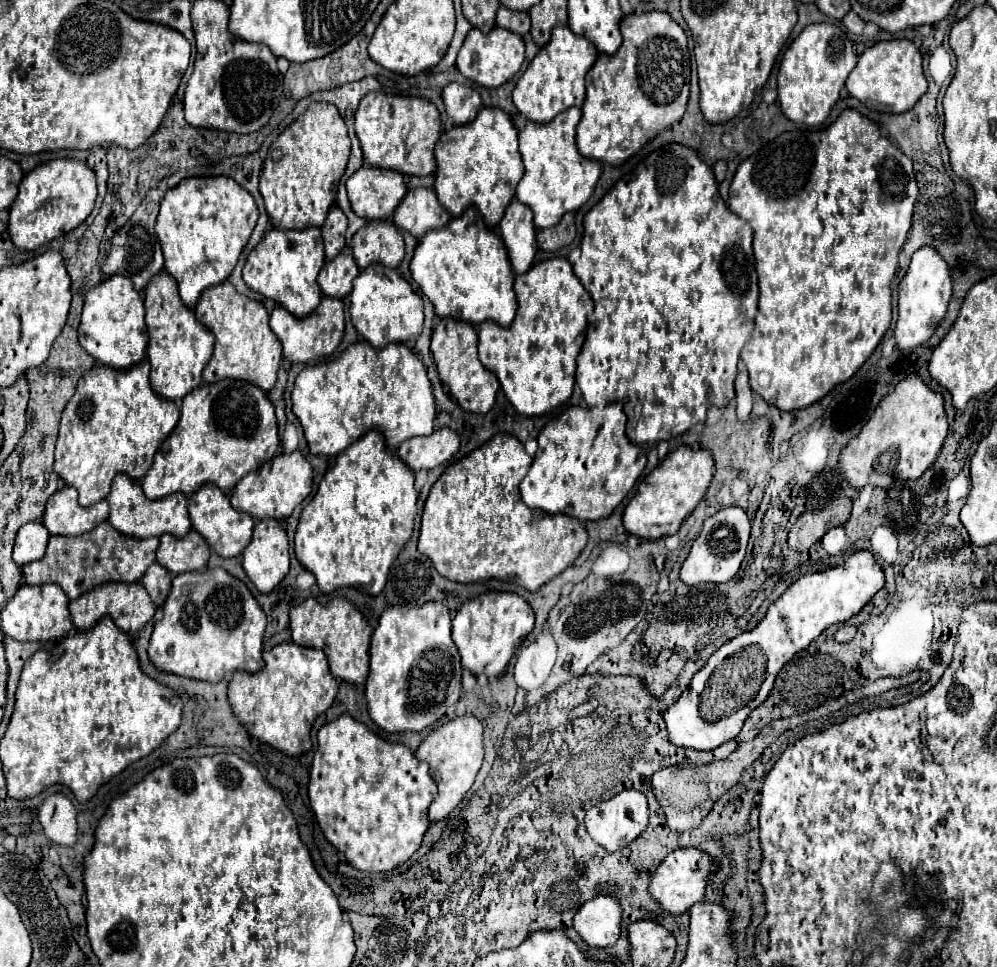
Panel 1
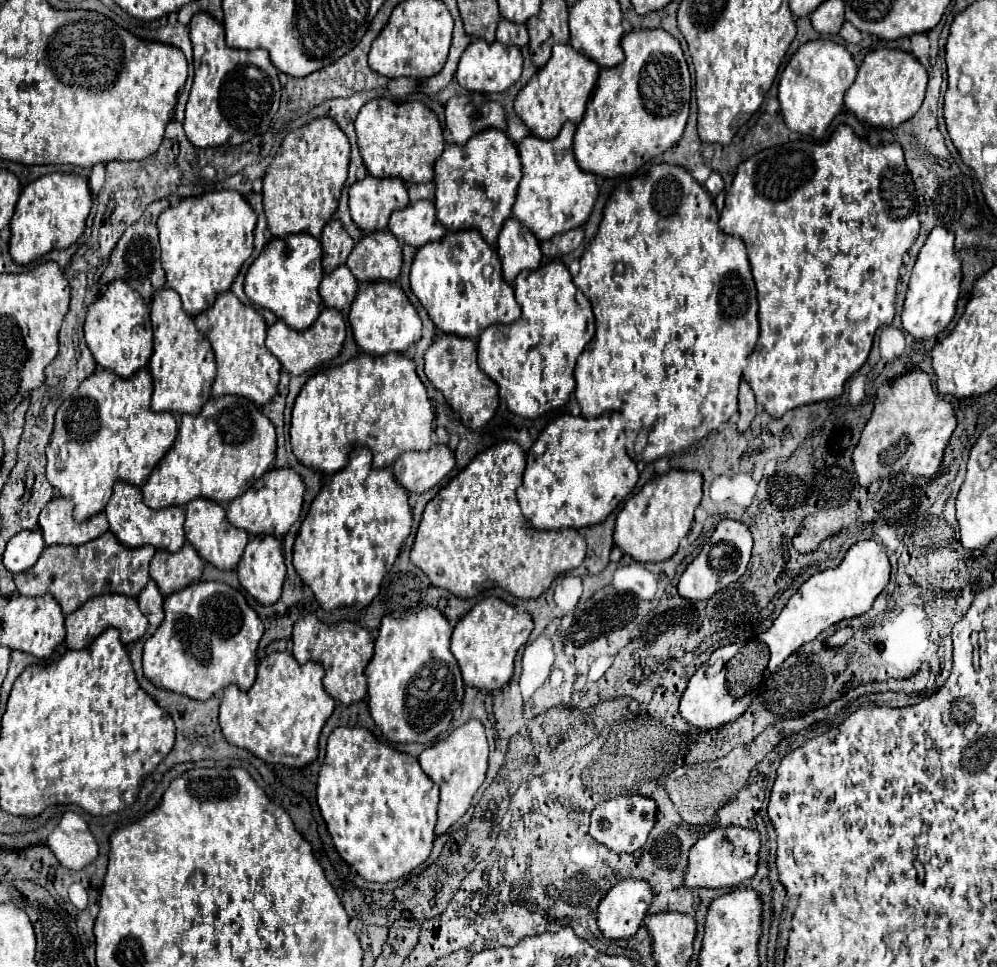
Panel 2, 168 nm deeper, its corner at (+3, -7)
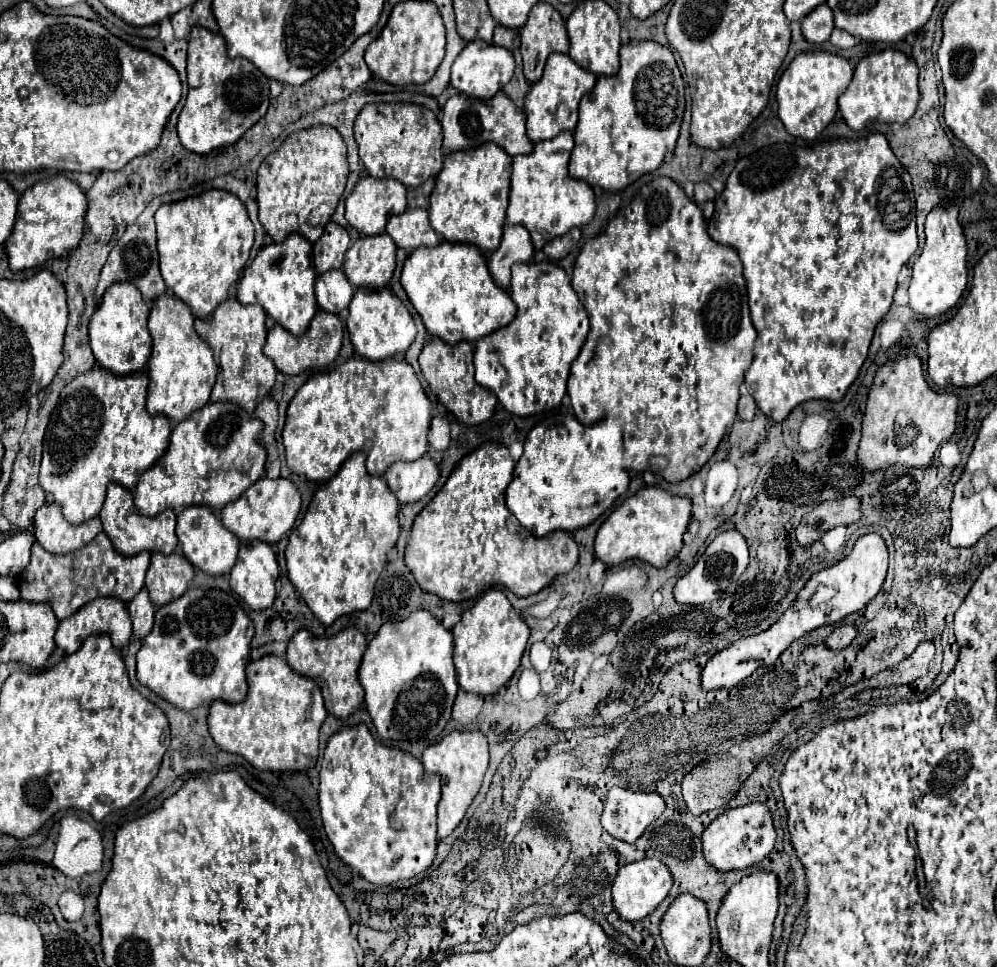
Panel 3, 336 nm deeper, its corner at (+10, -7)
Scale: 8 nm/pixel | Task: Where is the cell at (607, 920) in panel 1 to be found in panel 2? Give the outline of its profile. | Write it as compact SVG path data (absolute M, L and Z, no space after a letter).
M624 879L616 883L600 901L596 923L600 933L610 939L630 939L642 925L652 901L648 883L640 879Z

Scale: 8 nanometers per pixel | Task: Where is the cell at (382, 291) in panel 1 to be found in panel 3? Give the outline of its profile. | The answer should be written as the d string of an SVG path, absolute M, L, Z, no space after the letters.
M389 287L355 291L355 297L349 305L347 331L355 351L369 361L401 357L409 349L409 345L415 341L415 335L417 335L417 327L413 323L411 313Z

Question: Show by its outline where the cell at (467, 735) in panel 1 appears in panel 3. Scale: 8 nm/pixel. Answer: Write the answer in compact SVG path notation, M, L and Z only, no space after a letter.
M451 731L443 741L431 745L423 753L423 765L427 773L439 773L441 775L441 801L439 801L439 839L445 839L451 835L451 831L463 821L467 807L475 799L475 795L481 789L487 765L489 765L489 749L487 749L487 737L481 731Z

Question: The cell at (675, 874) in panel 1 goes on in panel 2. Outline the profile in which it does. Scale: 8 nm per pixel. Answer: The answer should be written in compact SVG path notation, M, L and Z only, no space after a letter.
M728 827L728 829L714 829L706 833L702 839L698 839L692 845L688 867L684 871L684 885L688 889L696 889L696 887L718 889L718 887L734 887L750 879L756 873L758 847L760 847L758 833L750 829Z

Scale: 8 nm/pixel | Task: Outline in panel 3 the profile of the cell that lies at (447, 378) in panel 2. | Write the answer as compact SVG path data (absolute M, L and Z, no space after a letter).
M433 337L419 355L419 365L423 371L423 377L427 379L431 391L437 395L437 399L463 423L467 425L479 425L485 423L497 405L497 397L485 389L479 387L479 383L473 377L473 347L467 341L461 341L457 345L447 345L445 341Z

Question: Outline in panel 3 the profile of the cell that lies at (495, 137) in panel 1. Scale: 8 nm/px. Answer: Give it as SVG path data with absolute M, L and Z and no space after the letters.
M485 143L471 151L449 153L443 161L441 173L437 175L437 183L431 193L431 207L427 209L433 229L447 241L475 245L481 253L495 251L505 227L509 177L511 157L495 143Z

